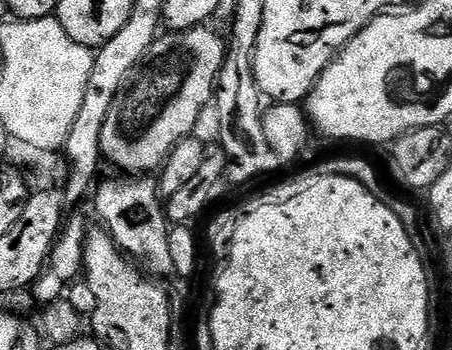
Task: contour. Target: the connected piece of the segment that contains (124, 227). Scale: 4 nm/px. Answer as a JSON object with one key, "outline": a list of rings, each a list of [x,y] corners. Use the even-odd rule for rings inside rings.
{"outline":[[[151,178],[119,179],[123,180],[100,183],[94,193],[93,201],[95,200],[95,208],[103,219],[100,220],[102,227],[106,228],[123,255],[140,272],[146,272],[152,278],[170,277],[175,267],[169,254],[169,221],[158,183]]]}

